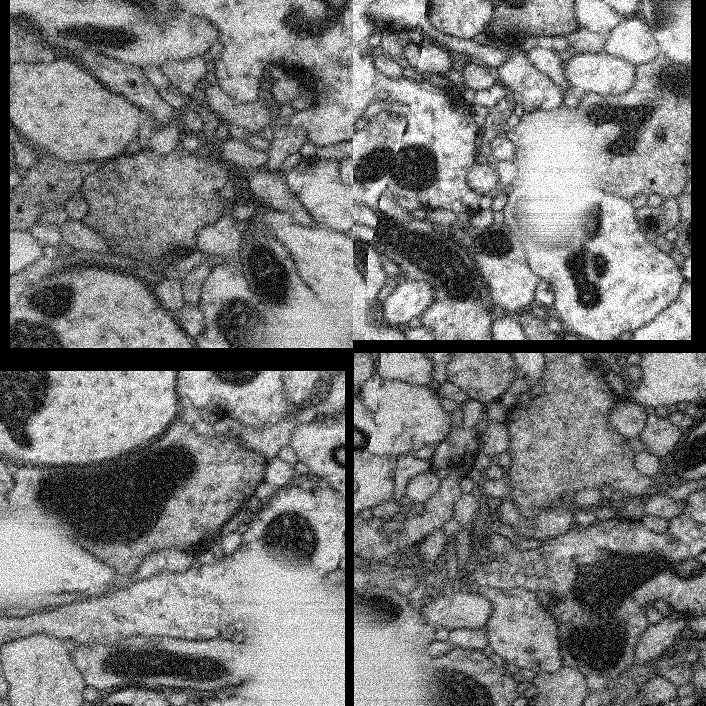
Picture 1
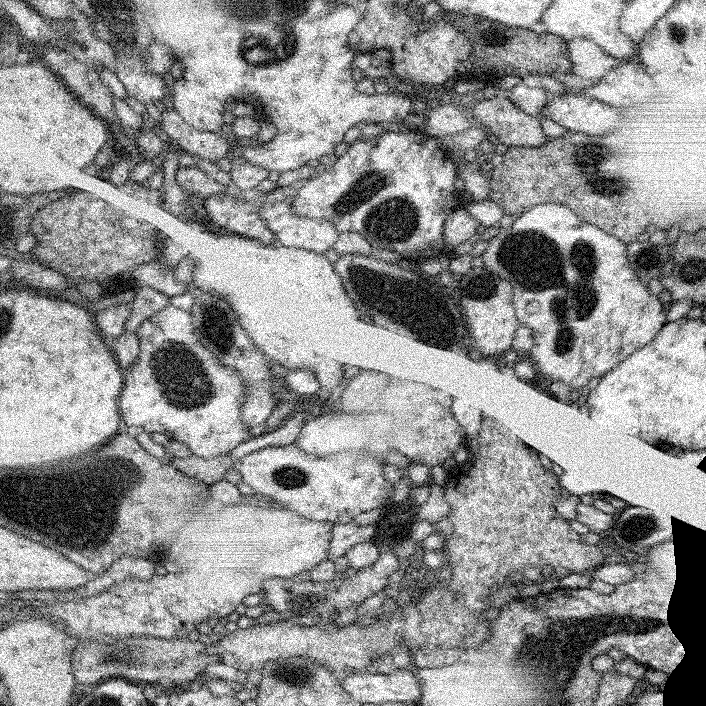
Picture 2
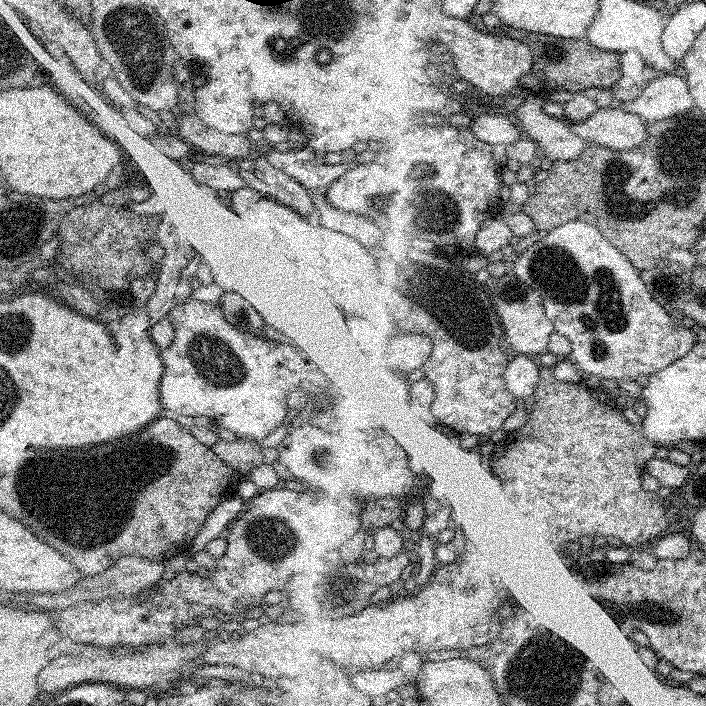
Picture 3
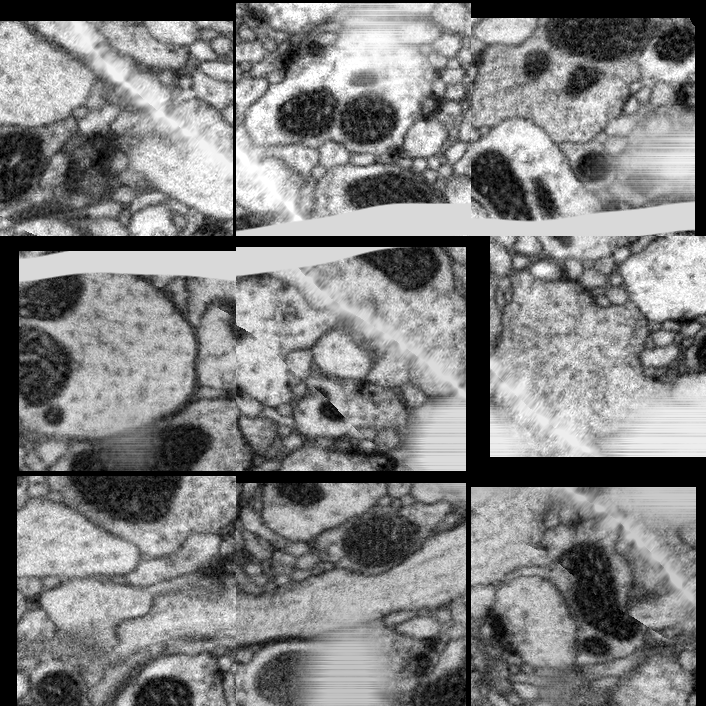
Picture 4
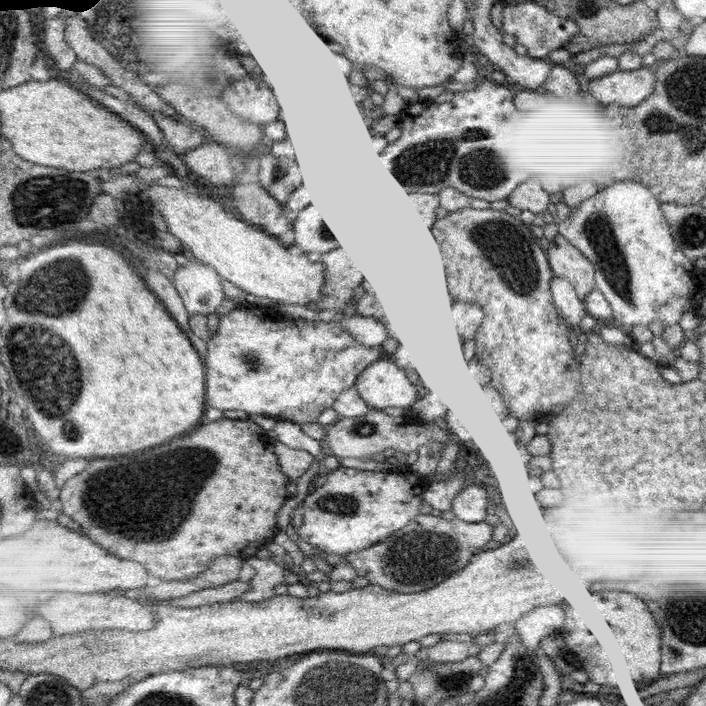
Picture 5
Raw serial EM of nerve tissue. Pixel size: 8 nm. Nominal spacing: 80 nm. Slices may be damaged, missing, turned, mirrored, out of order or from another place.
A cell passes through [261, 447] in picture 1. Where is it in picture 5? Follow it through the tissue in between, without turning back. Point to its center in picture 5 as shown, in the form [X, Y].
[294, 462]

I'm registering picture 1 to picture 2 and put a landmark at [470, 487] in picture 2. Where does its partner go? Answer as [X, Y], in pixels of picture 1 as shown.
[529, 419]

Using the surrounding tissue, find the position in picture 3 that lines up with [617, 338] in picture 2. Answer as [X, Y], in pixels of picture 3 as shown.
[656, 350]

